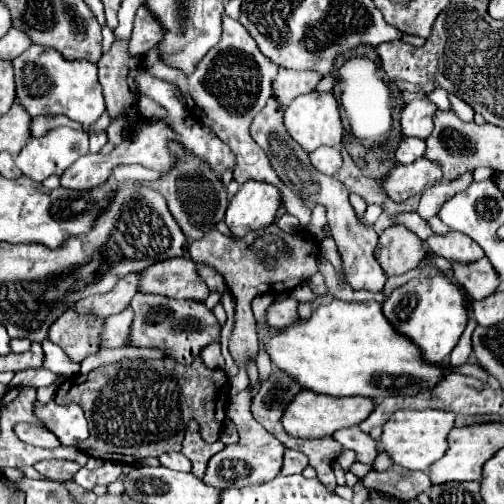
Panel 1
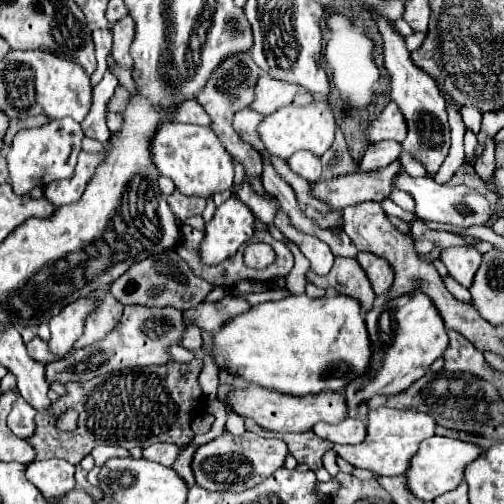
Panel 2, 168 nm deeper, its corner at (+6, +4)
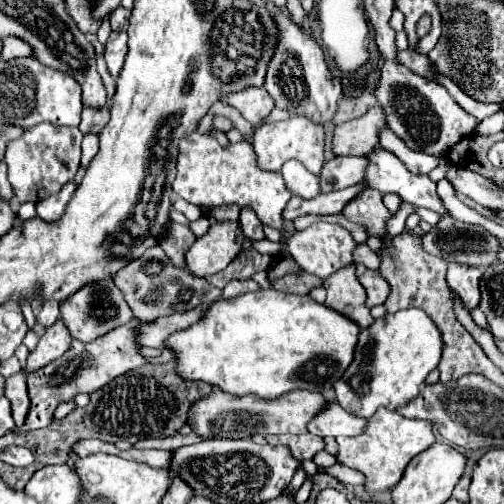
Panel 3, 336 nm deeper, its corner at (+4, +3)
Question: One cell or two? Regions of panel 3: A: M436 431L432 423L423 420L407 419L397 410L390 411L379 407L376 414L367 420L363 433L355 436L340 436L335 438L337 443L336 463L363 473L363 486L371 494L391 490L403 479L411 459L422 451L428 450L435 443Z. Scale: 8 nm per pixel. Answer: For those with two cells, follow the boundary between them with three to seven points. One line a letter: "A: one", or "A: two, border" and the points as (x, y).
A: one

